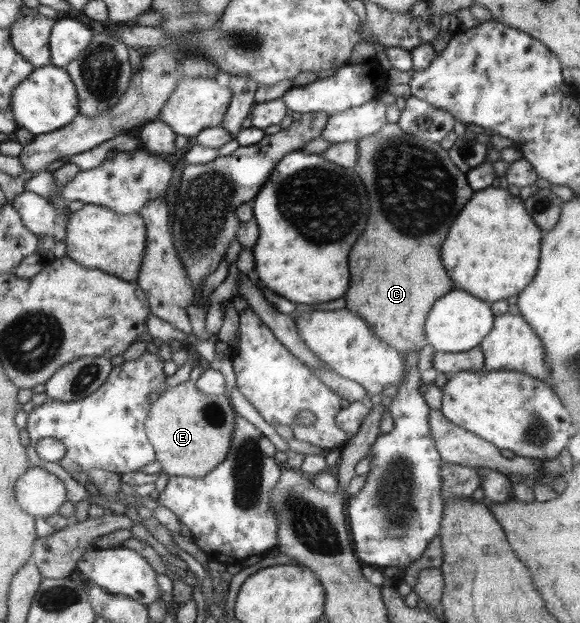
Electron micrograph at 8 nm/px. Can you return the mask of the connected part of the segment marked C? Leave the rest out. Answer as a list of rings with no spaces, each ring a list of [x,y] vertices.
[[[385,123],[380,128],[380,131],[363,137],[356,143],[359,154],[356,165],[352,169],[360,171],[360,175],[364,175],[364,183],[368,183],[368,195],[372,195],[372,223],[368,223],[368,231],[364,231],[364,239],[360,239],[360,243],[356,243],[356,247],[352,247],[352,287],[349,287],[346,295],[344,295],[344,299],[346,299],[345,308],[354,311],[358,316],[364,315],[364,320],[368,319],[367,323],[370,324],[371,330],[375,331],[375,335],[401,354],[418,351],[426,343],[426,335],[424,335],[424,331],[426,331],[426,327],[424,327],[424,323],[427,321],[426,315],[430,313],[430,309],[436,303],[436,299],[440,299],[446,293],[450,293],[452,287],[454,287],[452,285],[453,281],[448,277],[447,271],[442,265],[442,259],[440,259],[442,241],[444,241],[452,221],[458,217],[458,213],[462,211],[464,203],[470,201],[475,191],[470,186],[466,173],[460,171],[459,167],[451,160],[447,150],[440,146],[440,143],[432,143],[431,141],[416,138],[414,135],[408,135],[403,132],[402,127],[397,123]]]

